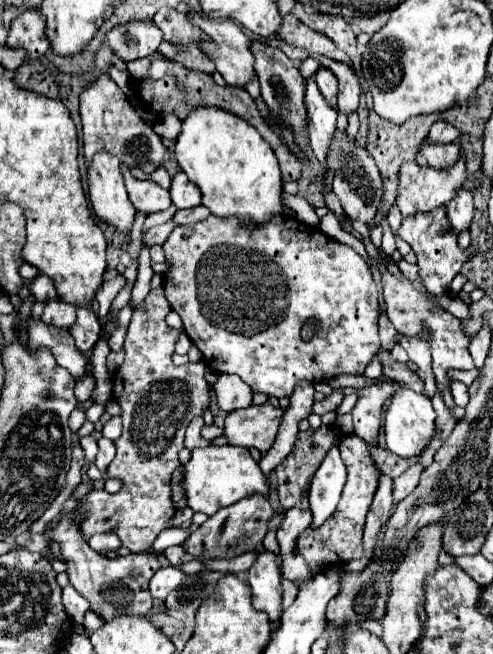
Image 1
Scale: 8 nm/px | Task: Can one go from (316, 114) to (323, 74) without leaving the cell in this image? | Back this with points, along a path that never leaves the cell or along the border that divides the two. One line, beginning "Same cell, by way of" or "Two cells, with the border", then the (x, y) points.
Two cells, with the border (314, 76), (325, 101), (331, 107), (336, 108)

